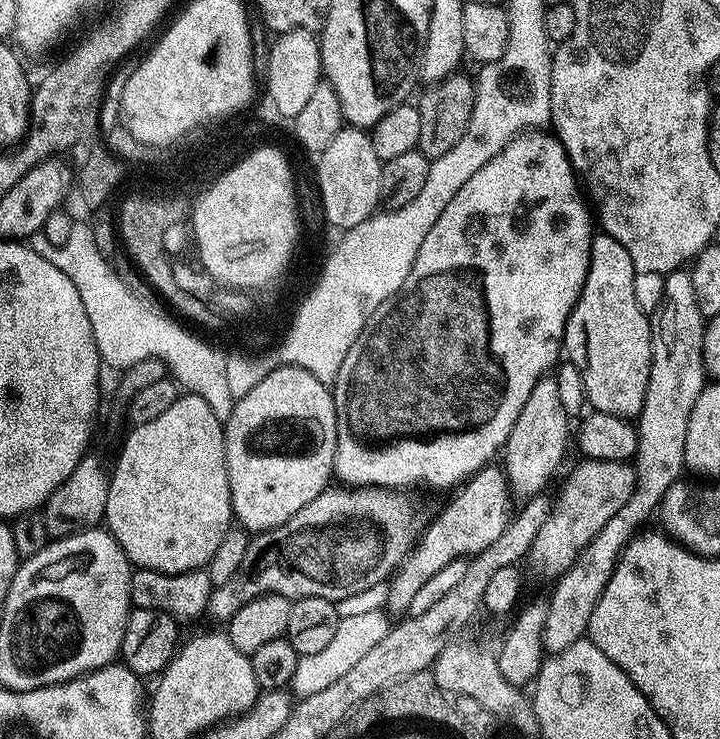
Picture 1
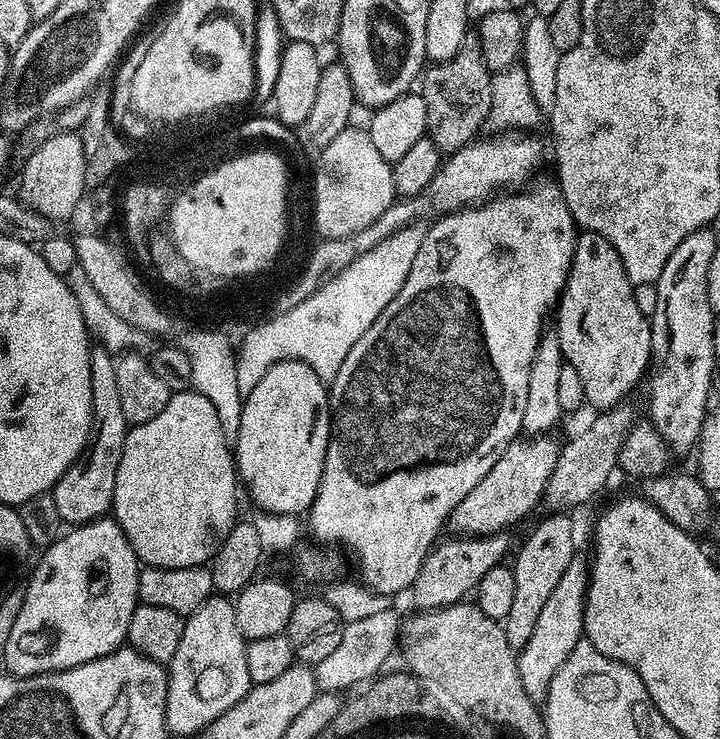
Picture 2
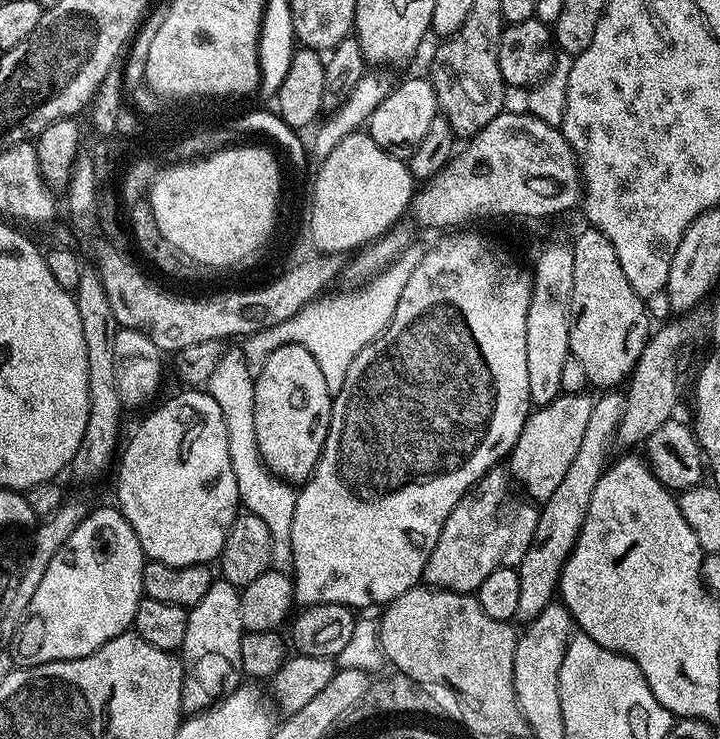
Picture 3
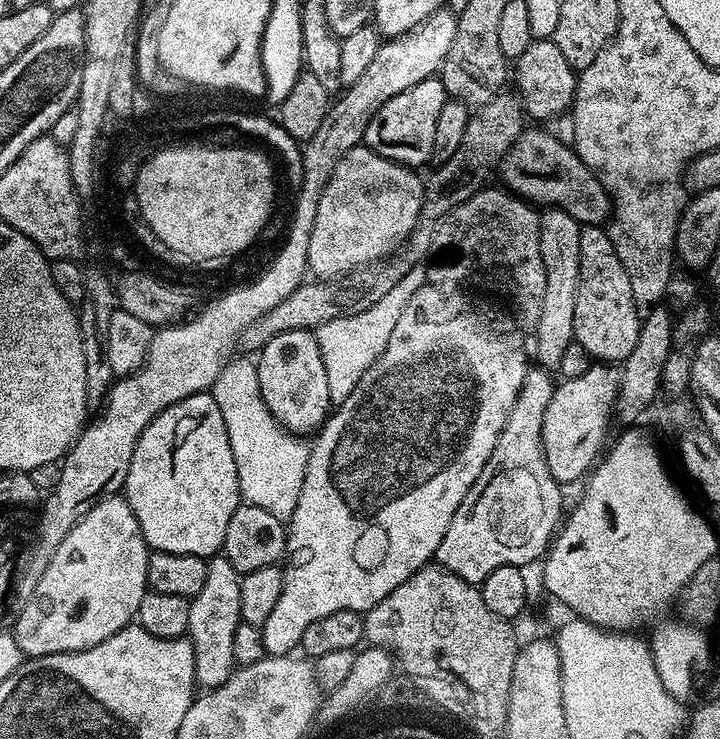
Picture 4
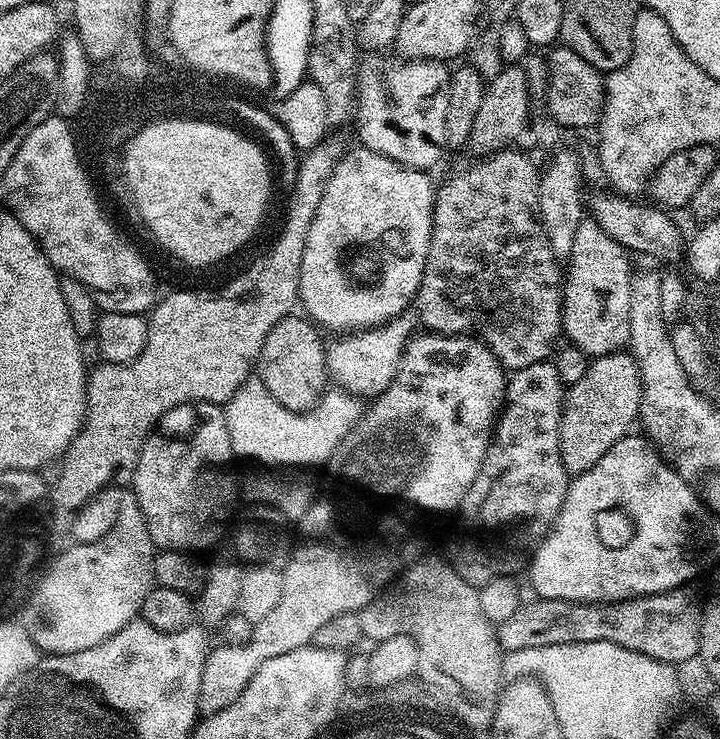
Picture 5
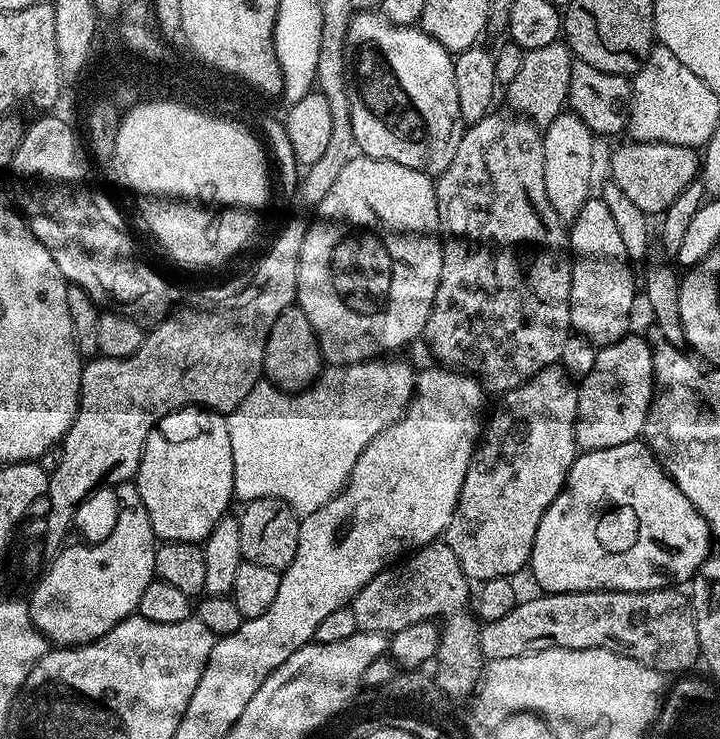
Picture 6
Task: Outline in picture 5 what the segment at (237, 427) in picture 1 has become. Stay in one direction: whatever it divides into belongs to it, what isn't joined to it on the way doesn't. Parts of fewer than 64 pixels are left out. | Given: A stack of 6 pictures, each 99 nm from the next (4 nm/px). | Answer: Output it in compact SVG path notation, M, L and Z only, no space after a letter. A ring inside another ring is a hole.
M289 314L280 320L274 330L270 330L266 342L262 342L258 375L266 390L270 390L270 394L274 394L274 399L286 406L286 410L305 412L319 404L320 397L329 387L330 377L326 344L320 341L317 325L303 315L296 315Z

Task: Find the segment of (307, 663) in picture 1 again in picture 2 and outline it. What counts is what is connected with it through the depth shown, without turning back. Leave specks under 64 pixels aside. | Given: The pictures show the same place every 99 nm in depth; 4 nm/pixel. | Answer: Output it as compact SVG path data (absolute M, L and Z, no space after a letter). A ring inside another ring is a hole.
M388 608L343 625L338 646L328 652L326 658L315 663L314 671L319 691L339 693L362 680L369 681L382 670L380 668L385 664L395 640L397 643L400 636L400 617L398 618L395 612L395 609Z

